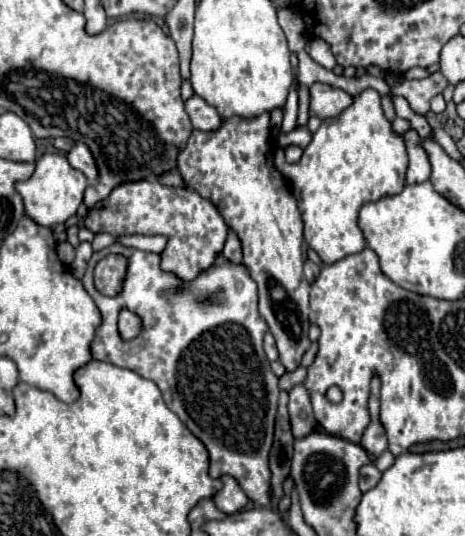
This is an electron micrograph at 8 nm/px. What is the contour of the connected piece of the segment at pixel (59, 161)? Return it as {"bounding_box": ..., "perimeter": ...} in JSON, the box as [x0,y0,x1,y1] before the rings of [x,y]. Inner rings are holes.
{"bounding_box":[16,154,88,226],"perimeter":[[[44,154],[38,162],[36,162],[36,170],[34,174],[24,180],[24,182],[16,182],[16,190],[20,192],[22,200],[24,200],[24,208],[26,214],[40,226],[56,226],[66,222],[70,216],[76,214],[78,206],[82,204],[82,196],[86,190],[88,182],[84,174],[78,174],[78,170],[74,170],[68,162],[64,154]]]}

